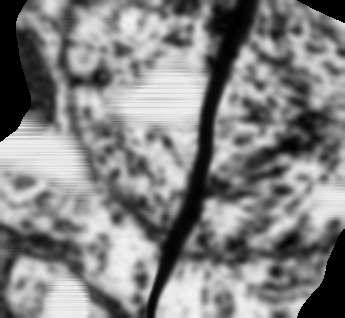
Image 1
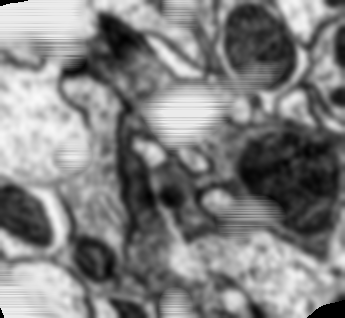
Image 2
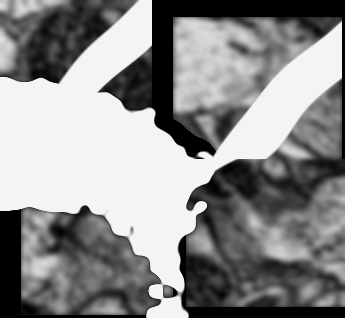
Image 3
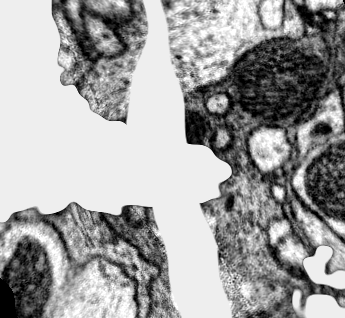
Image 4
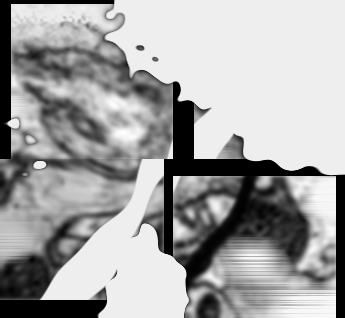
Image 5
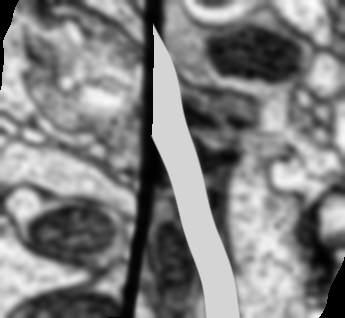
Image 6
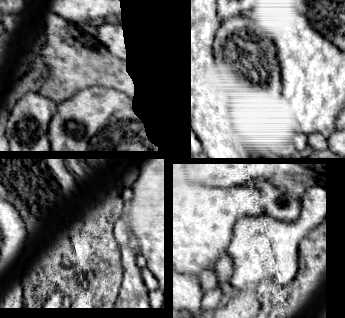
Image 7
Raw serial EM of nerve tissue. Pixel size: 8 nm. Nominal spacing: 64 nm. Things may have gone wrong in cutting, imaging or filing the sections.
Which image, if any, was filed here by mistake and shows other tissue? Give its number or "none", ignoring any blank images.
1

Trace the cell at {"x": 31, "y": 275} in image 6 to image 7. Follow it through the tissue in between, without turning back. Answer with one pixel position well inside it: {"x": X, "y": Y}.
{"x": 317, "y": 84}

